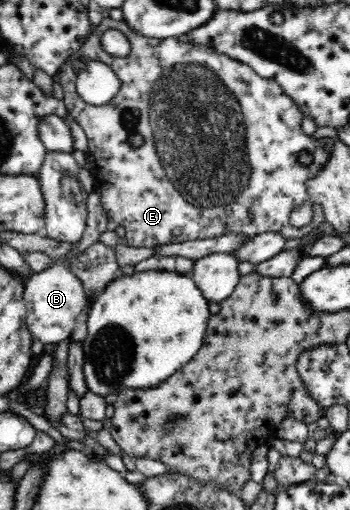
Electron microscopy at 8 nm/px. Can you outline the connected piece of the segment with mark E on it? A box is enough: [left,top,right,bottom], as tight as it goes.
[58,17,334,248]

